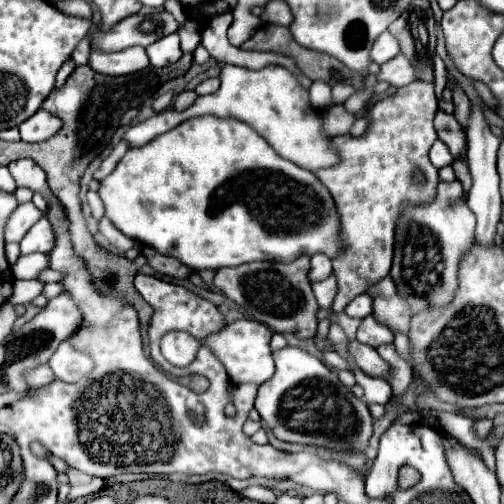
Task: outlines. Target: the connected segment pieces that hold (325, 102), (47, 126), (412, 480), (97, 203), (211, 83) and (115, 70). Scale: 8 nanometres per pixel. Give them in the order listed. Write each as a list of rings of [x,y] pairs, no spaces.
[[[314,81],[310,86],[310,100],[320,110],[332,106],[332,86],[328,82]]]
[[[40,108],[34,116],[24,120],[18,128],[20,128],[20,138],[24,142],[42,142],[42,140],[48,140],[58,130],[58,126],[60,126],[58,118]]]
[[[404,466],[404,468],[400,470],[400,486],[402,486],[402,488],[408,488],[408,486],[416,484],[416,480],[418,480],[418,472],[416,472],[414,468]]]
[[[88,192],[88,204],[90,204],[90,208],[92,208],[92,214],[94,214],[94,218],[96,220],[100,220],[102,216],[104,216],[104,204],[102,204],[102,200],[100,200],[100,196],[98,196],[98,192]]]
[[[208,78],[196,86],[196,94],[212,94],[220,88],[220,78]]]
[[[128,48],[122,52],[90,52],[90,68],[100,72],[100,74],[108,74],[108,76],[124,76],[124,74],[132,74],[138,70],[144,70],[148,66],[148,56],[144,48]]]

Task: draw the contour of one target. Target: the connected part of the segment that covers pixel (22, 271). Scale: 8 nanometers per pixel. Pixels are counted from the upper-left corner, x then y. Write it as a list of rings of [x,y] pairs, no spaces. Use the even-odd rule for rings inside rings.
[[[28,254],[20,256],[18,262],[12,266],[12,274],[16,278],[38,278],[42,270],[50,268],[50,256],[48,254]]]

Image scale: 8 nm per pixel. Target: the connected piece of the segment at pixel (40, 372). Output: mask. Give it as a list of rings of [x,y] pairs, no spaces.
[[[42,364],[38,368],[32,368],[26,372],[26,386],[28,390],[38,390],[38,388],[44,388],[48,386],[52,380],[56,380],[54,372],[50,370],[48,364]]]

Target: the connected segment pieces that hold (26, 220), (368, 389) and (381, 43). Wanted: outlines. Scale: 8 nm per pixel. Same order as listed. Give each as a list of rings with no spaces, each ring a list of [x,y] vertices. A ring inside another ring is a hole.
[[[18,204],[18,208],[12,212],[12,216],[8,218],[6,226],[4,226],[4,240],[6,242],[20,242],[24,238],[24,234],[32,228],[32,224],[36,220],[40,220],[44,214],[32,204]]]
[[[356,374],[356,380],[364,388],[364,402],[388,404],[390,388],[388,388],[388,384],[384,380],[370,378],[370,376],[364,376],[364,374]]]
[[[390,32],[380,34],[380,38],[376,40],[376,44],[372,46],[372,52],[370,52],[370,56],[376,64],[384,64],[384,62],[392,60],[398,54],[400,54],[400,44]]]

